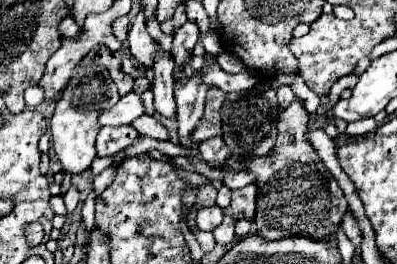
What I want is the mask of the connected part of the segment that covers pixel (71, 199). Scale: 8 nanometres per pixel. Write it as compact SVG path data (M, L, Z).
M70 188L66 194L60 194L60 196L62 196L64 204L66 204L68 214L70 214L70 212L74 212L74 208L76 208L76 206L78 206L78 202L80 202L80 194L78 194L78 190L76 190L76 188Z

